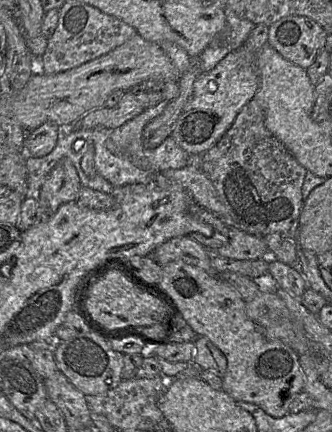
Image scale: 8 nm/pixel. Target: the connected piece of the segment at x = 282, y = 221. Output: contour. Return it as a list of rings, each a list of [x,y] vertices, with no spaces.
[[[256,98],[251,99],[242,107],[226,133],[201,155],[201,170],[212,181],[227,208],[228,220],[224,222],[229,227],[235,227],[259,237],[280,234],[297,240],[299,218],[304,203],[302,186],[307,170],[266,128],[264,111]]]

